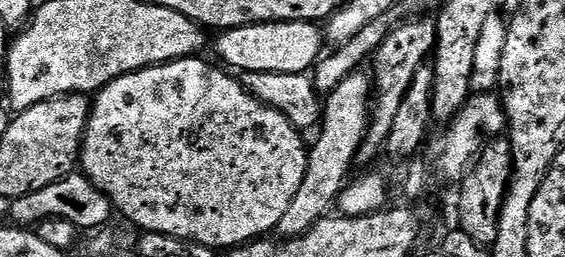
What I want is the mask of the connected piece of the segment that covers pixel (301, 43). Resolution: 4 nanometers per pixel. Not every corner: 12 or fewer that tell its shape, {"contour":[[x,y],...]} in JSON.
{"contour":[[309,20],[247,24],[214,37],[228,69],[310,73],[325,32]]}

